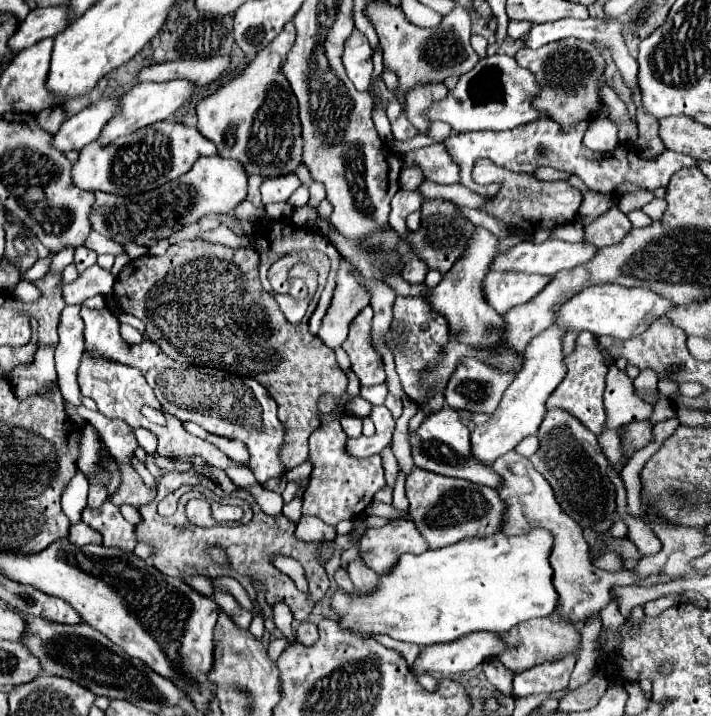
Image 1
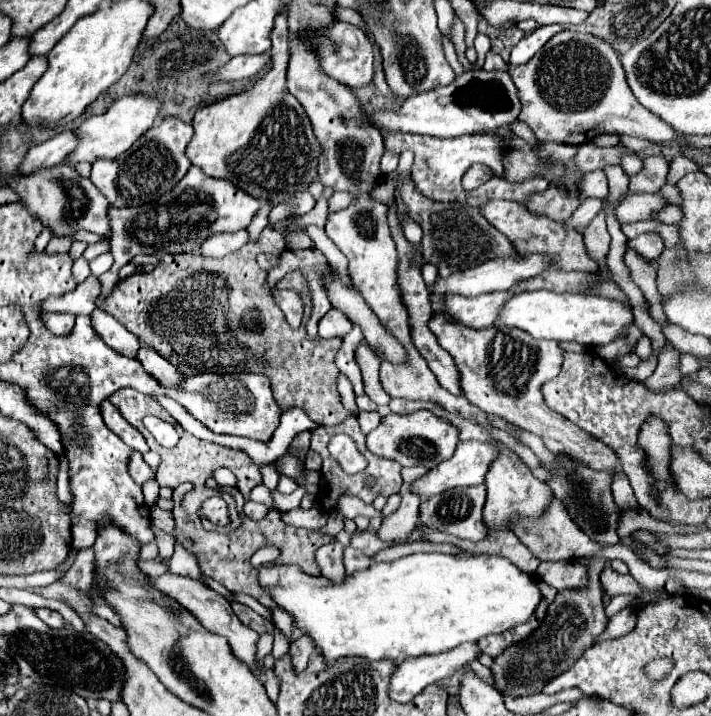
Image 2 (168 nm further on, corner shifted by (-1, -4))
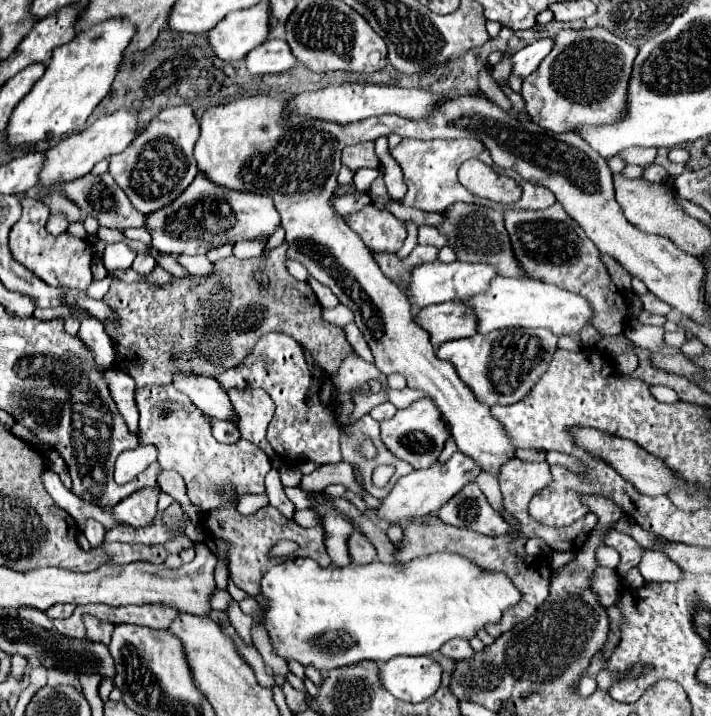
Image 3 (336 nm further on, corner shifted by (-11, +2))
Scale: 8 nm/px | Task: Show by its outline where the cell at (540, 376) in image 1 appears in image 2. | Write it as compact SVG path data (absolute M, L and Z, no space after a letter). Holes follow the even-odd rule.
M460 442L450 460L438 464L424 478L414 482L414 492L420 494L420 498L428 498L456 486L482 484L494 458L498 458L498 448L490 442Z

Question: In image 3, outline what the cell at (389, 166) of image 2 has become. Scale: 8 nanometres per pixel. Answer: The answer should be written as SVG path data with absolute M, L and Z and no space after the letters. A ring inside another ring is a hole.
M362 168L358 170L353 177L353 184L357 191L367 192L372 182L378 177L378 170L372 168Z

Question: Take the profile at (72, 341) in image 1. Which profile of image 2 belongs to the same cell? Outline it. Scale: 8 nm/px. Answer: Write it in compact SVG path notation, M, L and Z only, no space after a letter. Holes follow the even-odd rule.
M52 312L52 314L46 314L46 326L50 332L58 334L58 336L66 336L72 332L74 328L74 316L72 314L58 314L58 312Z

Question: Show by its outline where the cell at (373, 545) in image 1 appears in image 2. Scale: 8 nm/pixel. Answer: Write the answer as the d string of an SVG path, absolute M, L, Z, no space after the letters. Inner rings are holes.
M422 466L402 468L402 480L404 480L400 488L402 502L394 514L382 520L382 526L376 532L380 540L388 544L392 542L396 544L396 542L406 542L406 538L410 538L410 534L414 532L414 524L418 520L418 504L420 504L420 496L412 492L412 482L422 478L426 472L428 468L422 468Z

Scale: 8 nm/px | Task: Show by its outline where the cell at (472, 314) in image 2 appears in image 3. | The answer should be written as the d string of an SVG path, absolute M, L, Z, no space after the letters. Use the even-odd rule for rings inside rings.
M460 302L422 308L414 316L414 322L430 334L434 348L440 348L440 344L448 340L468 338L476 334L476 320L472 320L472 316L464 312L464 304Z

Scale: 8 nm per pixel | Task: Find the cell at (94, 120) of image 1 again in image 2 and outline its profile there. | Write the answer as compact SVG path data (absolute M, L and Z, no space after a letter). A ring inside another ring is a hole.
M64 130L60 134L56 134L54 138L34 146L28 154L26 160L20 168L22 174L30 174L38 168L50 168L56 166L60 162L64 162L68 158L68 154L78 146L78 134L76 130Z

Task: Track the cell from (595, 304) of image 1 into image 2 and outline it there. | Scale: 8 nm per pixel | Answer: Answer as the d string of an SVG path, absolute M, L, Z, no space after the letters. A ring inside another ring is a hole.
M536 290L536 292L516 292L510 302L502 308L502 314L494 326L512 326L526 330L534 338L558 340L558 342L578 342L582 346L602 346L610 344L620 336L628 334L628 328L634 326L634 312L632 306L596 296L596 294L556 294L550 290Z

